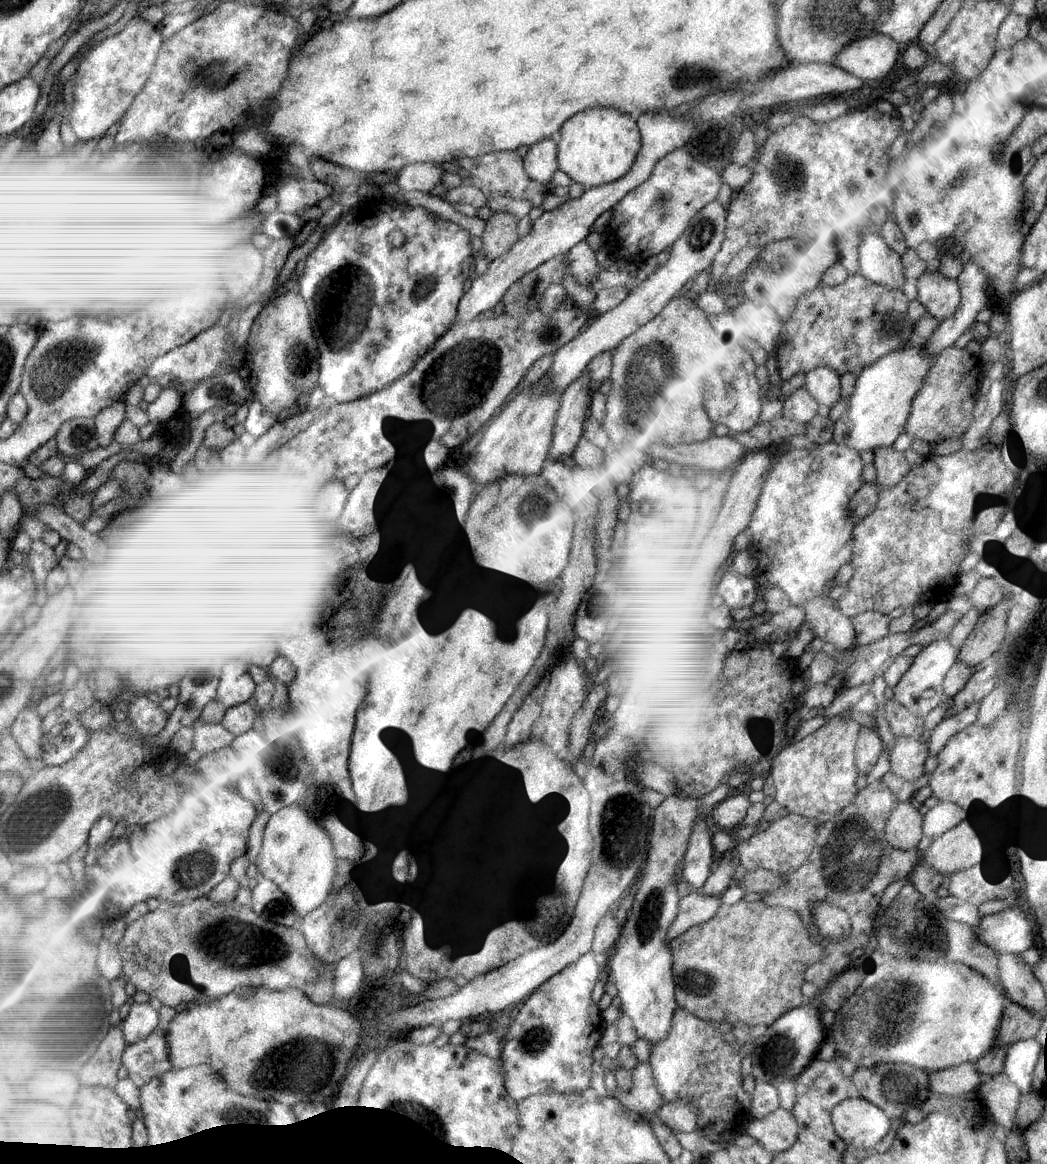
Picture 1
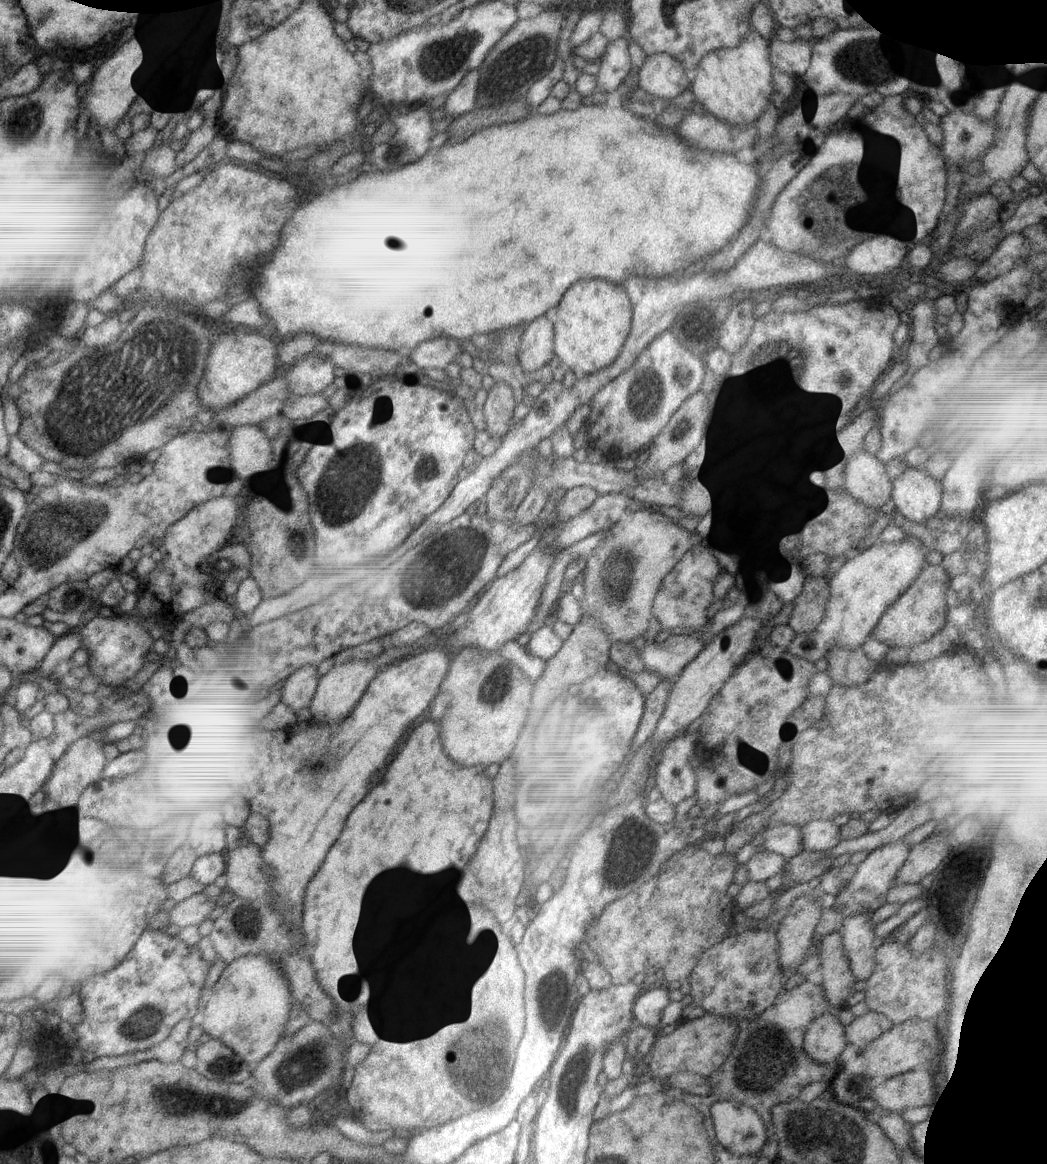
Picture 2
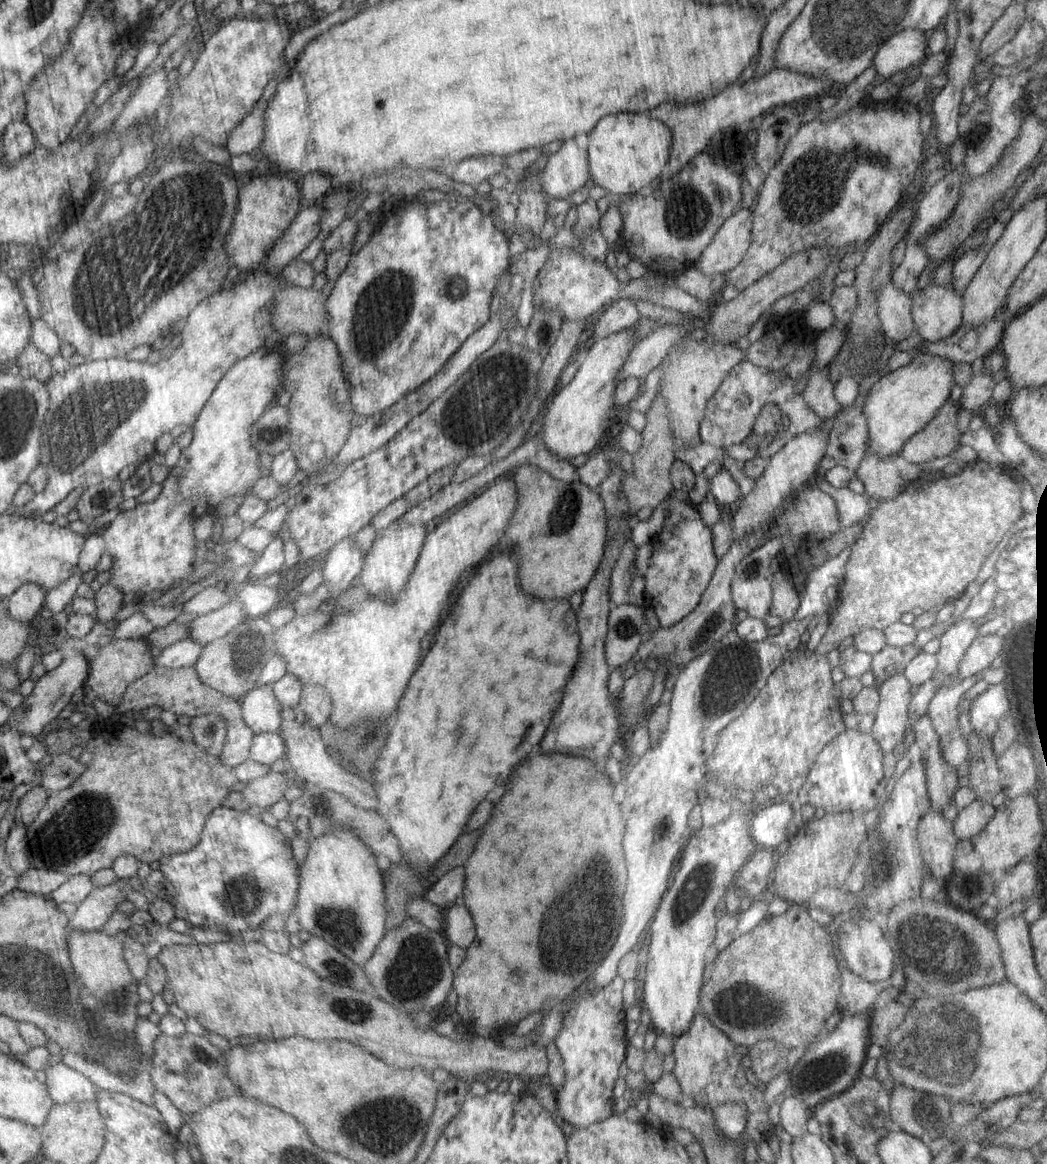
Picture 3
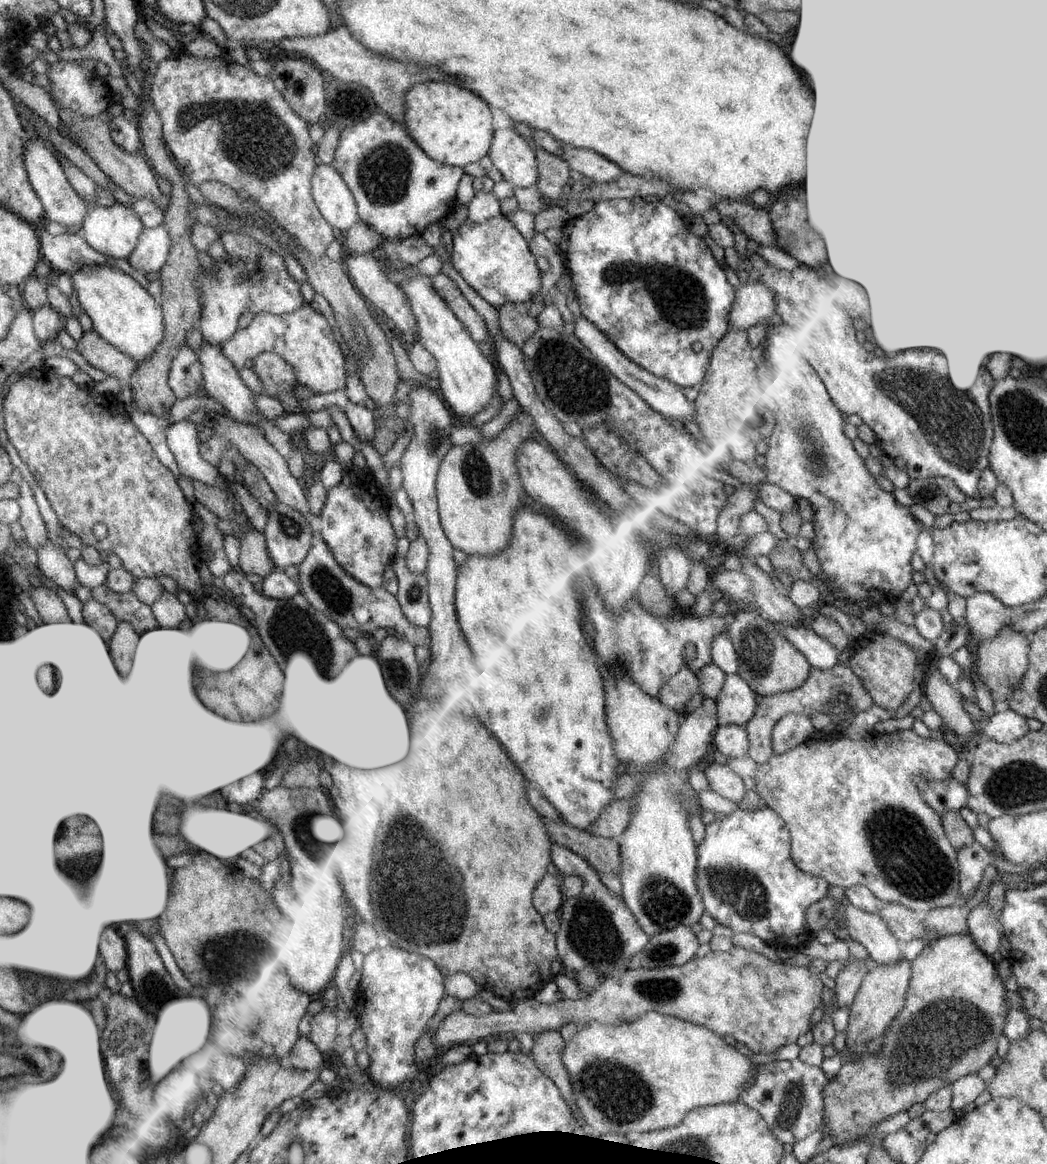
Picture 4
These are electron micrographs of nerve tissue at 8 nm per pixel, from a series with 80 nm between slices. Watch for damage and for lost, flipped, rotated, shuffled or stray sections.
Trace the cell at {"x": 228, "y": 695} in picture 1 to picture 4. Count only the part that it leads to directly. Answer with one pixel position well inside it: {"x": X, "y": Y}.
{"x": 735, "y": 704}

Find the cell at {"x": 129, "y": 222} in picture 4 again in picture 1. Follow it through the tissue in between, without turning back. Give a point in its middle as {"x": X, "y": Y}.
{"x": 939, "y": 294}

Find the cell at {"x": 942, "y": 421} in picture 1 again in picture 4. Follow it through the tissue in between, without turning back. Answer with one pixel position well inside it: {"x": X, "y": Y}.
{"x": 106, "y": 358}

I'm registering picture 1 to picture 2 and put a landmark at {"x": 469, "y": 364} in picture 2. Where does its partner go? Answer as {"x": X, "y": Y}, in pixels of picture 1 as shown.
{"x": 465, "y": 184}

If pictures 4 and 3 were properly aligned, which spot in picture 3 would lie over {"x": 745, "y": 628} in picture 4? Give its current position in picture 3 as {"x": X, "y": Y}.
{"x": 262, "y": 638}

